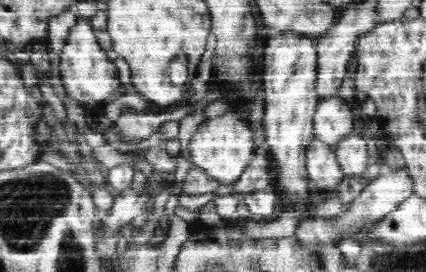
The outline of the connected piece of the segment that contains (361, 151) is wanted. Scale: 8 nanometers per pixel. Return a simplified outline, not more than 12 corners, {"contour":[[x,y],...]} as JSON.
{"contour":[[352,133],[333,153],[350,178],[368,168],[367,135]]}

